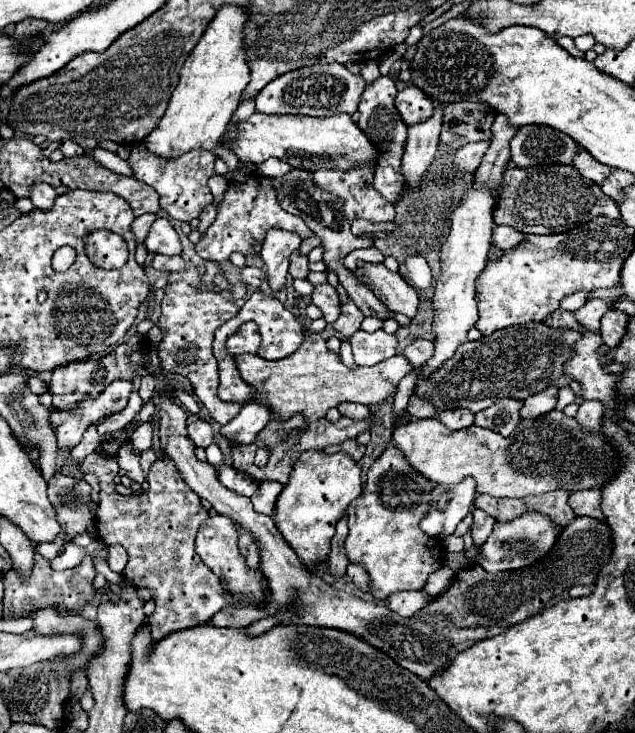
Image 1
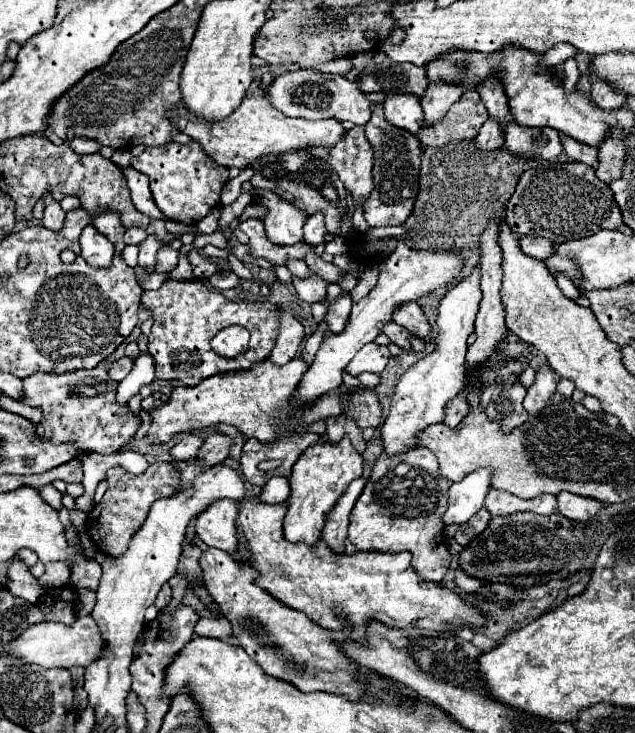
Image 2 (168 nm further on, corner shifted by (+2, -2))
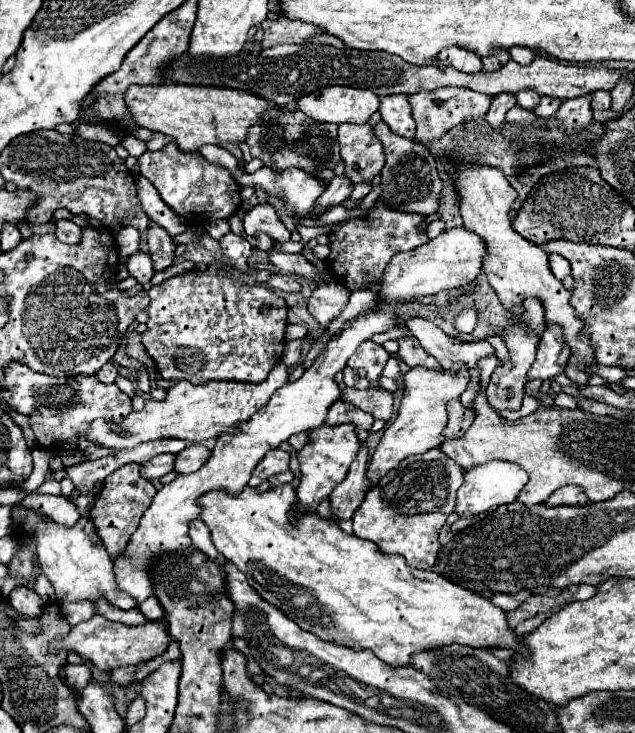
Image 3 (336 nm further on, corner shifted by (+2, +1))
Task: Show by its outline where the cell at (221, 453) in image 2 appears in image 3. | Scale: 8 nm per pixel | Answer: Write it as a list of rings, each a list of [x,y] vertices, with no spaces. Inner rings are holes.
[[[190,444],[180,454],[176,454],[174,472],[178,472],[178,474],[190,474],[190,472],[198,470],[206,462],[208,456],[210,456],[210,450],[206,446],[202,446],[202,444]]]

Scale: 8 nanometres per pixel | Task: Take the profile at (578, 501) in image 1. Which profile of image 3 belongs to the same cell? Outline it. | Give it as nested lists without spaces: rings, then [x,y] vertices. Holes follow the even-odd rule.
[[[564,486],[556,490],[548,500],[548,506],[586,506],[590,504],[590,498],[580,490],[578,486]]]

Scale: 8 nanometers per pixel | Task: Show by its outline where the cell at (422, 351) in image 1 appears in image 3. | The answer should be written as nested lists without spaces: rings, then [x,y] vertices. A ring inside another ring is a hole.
[[[440,448],[428,450],[420,456],[410,456],[400,462],[398,468],[390,470],[364,498],[364,502],[358,506],[358,510],[352,516],[354,522],[354,534],[362,540],[374,542],[382,554],[396,554],[406,560],[408,566],[430,570],[436,564],[440,542],[438,542],[438,530],[444,526],[448,514],[456,506],[456,490],[462,486],[462,468],[452,462]]]

